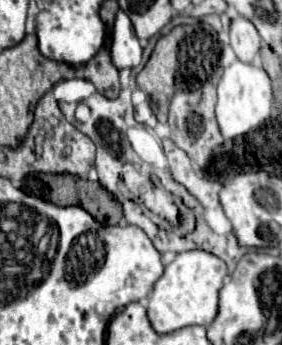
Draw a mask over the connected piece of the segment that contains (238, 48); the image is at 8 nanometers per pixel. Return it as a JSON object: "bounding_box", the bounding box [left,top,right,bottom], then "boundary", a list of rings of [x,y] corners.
{"bounding_box":[230,18,260,62],"boundary":[[[236,18],[230,24],[230,40],[232,40],[232,48],[236,52],[236,56],[242,62],[256,62],[256,56],[260,52],[260,36],[254,28],[254,24],[250,24],[246,18]]]}

